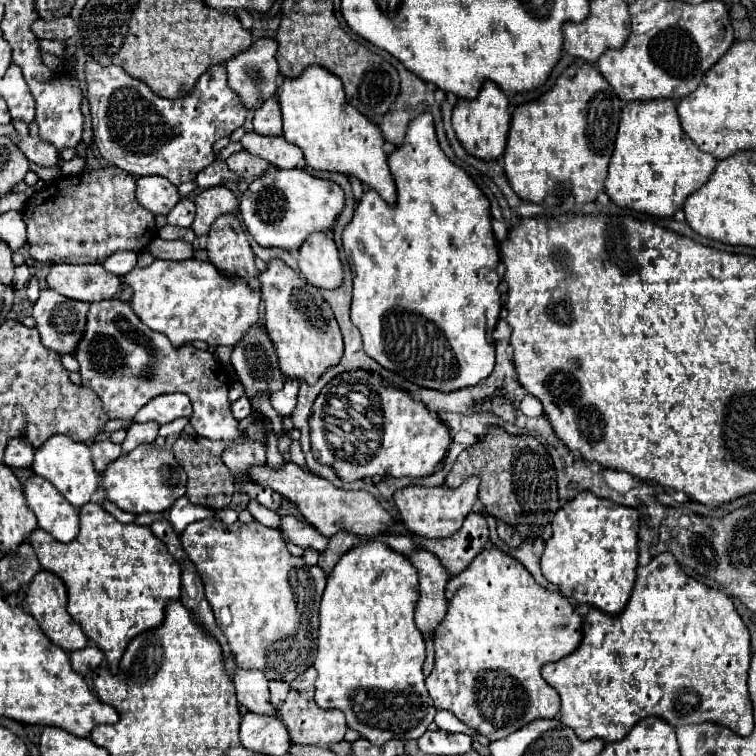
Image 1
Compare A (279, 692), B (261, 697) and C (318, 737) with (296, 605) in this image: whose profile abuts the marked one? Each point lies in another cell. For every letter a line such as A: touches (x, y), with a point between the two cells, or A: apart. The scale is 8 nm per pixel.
A: touches (279, 680)
B: touches (257, 670)
C: touches (300, 674)

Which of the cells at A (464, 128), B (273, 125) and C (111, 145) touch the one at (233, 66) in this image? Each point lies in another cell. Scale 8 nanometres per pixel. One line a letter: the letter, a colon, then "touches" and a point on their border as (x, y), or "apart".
A: apart
B: touches (264, 102)
C: touches (233, 90)

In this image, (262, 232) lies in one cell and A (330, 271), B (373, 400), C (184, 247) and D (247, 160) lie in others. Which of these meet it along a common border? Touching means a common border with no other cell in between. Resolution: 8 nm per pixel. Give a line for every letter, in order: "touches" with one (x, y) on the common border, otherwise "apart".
A: touches (309, 235)
B: apart
C: apart
D: touches (261, 175)

